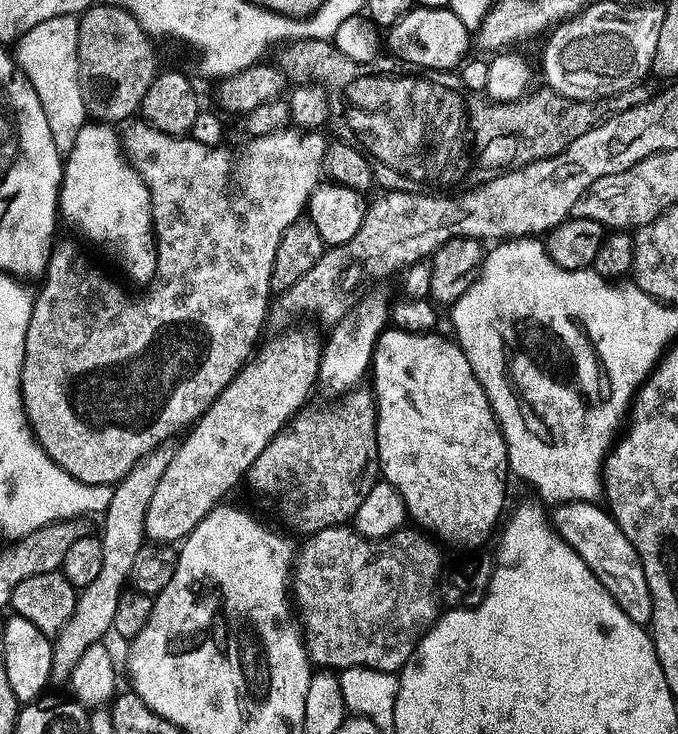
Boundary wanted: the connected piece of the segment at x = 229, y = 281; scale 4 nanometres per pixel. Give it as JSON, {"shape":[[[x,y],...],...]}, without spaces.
{"shape":[[[136,122],[132,129],[122,136],[123,154],[128,163],[136,169],[144,180],[152,199],[152,223],[154,225],[154,239],[158,254],[158,270],[145,296],[131,296],[116,280],[111,280],[100,268],[95,268],[84,256],[76,253],[76,248],[68,244],[53,251],[52,261],[48,263],[48,270],[43,277],[44,289],[38,292],[32,305],[30,330],[26,334],[26,362],[22,370],[22,394],[24,395],[24,409],[28,415],[28,426],[32,430],[36,441],[44,447],[44,452],[59,468],[64,468],[78,482],[83,484],[117,485],[134,471],[137,464],[141,464],[151,452],[165,447],[179,432],[187,433],[209,410],[214,402],[222,395],[232,381],[244,371],[246,365],[253,359],[260,335],[264,332],[264,323],[270,320],[269,313],[248,312],[248,284],[256,288],[256,296],[260,300],[271,301],[272,279],[276,273],[276,259],[278,246],[282,246],[282,238],[290,226],[305,215],[309,207],[309,200],[321,187],[320,175],[325,175],[325,156],[328,152],[329,141],[323,140],[320,134],[304,134],[299,131],[283,130],[272,136],[255,137],[249,139],[241,156],[227,152],[227,147],[217,149],[200,145],[191,138],[167,136],[162,134],[151,124]]]}

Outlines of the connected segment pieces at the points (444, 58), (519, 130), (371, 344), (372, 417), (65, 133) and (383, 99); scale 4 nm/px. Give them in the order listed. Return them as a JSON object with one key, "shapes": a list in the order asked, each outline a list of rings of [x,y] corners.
{"shapes":[[[[413,7],[397,24],[393,24],[386,36],[386,48],[401,65],[413,64],[416,68],[429,68],[429,73],[446,74],[465,63],[470,30],[448,8],[430,10]]],[[[549,88],[525,96],[514,103],[504,104],[504,114],[500,114],[504,122],[504,132],[522,136],[520,151],[528,154],[532,150],[532,158],[536,161],[548,160],[564,152],[574,141],[582,136],[593,125],[591,103],[589,101],[570,100]]],[[[372,292],[366,296],[357,303],[350,319],[339,325],[333,331],[336,333],[323,345],[319,383],[323,387],[325,384],[332,392],[346,394],[361,385],[360,379],[371,369],[372,357],[376,354],[376,343],[389,327],[390,303],[388,304],[387,298],[380,292]]],[[[356,390],[341,408],[312,408],[308,406],[300,415],[275,436],[246,477],[249,484],[260,496],[276,503],[280,516],[293,524],[303,534],[315,534],[327,528],[338,528],[355,521],[365,496],[356,496],[360,482],[368,480],[376,484],[382,476],[380,451],[376,433],[376,397],[371,391]]],[[[59,16],[34,26],[34,30],[19,37],[14,48],[14,59],[22,76],[32,83],[32,88],[40,99],[39,107],[46,114],[50,134],[54,134],[58,150],[62,154],[69,154],[78,142],[79,132],[90,120],[84,101],[84,87],[80,81],[79,19],[76,16]]],[[[369,74],[352,82],[344,97],[344,102],[348,104],[346,122],[359,138],[359,145],[375,163],[394,168],[415,182],[424,179],[448,188],[452,184],[457,184],[456,176],[445,176],[445,172],[452,166],[454,158],[460,152],[460,144],[458,144],[458,136],[462,132],[460,100],[458,96],[452,96],[452,92],[448,94],[440,88],[438,90],[430,88],[428,78],[412,78],[404,75],[383,77]]]]}

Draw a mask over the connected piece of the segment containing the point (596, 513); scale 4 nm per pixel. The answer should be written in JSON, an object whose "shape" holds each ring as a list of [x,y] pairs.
{"shape":[[[572,501],[569,504],[559,505],[556,514],[554,512],[552,516],[553,527],[560,537],[586,562],[607,592],[615,598],[616,604],[626,611],[627,617],[635,624],[647,627],[653,616],[653,598],[650,594],[649,583],[646,580],[645,568],[640,562],[640,555],[634,550],[630,540],[622,533],[611,513],[605,509],[603,511],[600,506],[591,501]]]}

